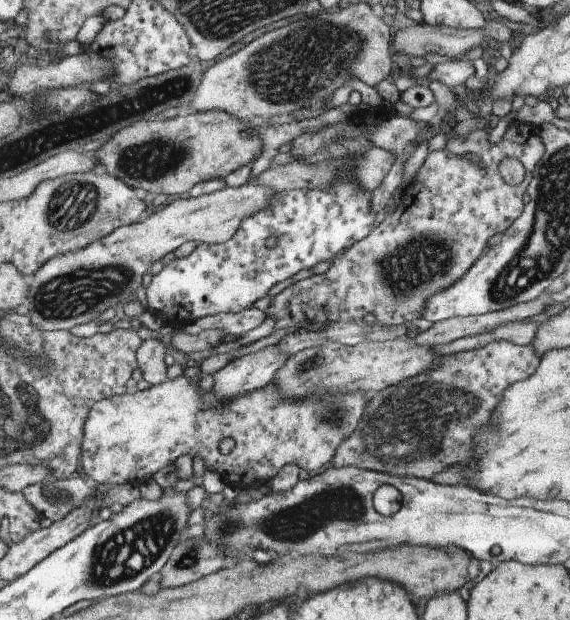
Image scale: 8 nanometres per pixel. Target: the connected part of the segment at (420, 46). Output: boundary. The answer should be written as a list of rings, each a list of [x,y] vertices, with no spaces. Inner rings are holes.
[[[416,21],[414,25],[407,28],[400,28],[393,36],[392,43],[392,74],[388,80],[396,82],[405,73],[405,60],[414,56],[424,56],[424,54],[446,54],[446,56],[456,56],[466,52],[470,45],[479,45],[482,38],[492,38],[494,41],[506,41],[510,36],[510,31],[502,24],[483,24],[480,29],[453,29],[447,26],[430,26],[422,21]]]

